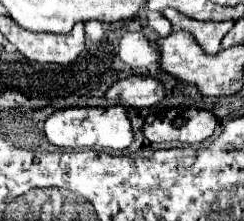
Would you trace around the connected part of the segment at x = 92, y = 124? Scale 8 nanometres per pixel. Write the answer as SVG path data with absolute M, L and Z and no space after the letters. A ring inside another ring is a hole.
M121 105L111 107L71 107L55 111L45 121L45 137L51 145L75 149L75 147L93 147L99 151L121 151L133 143L131 123Z

